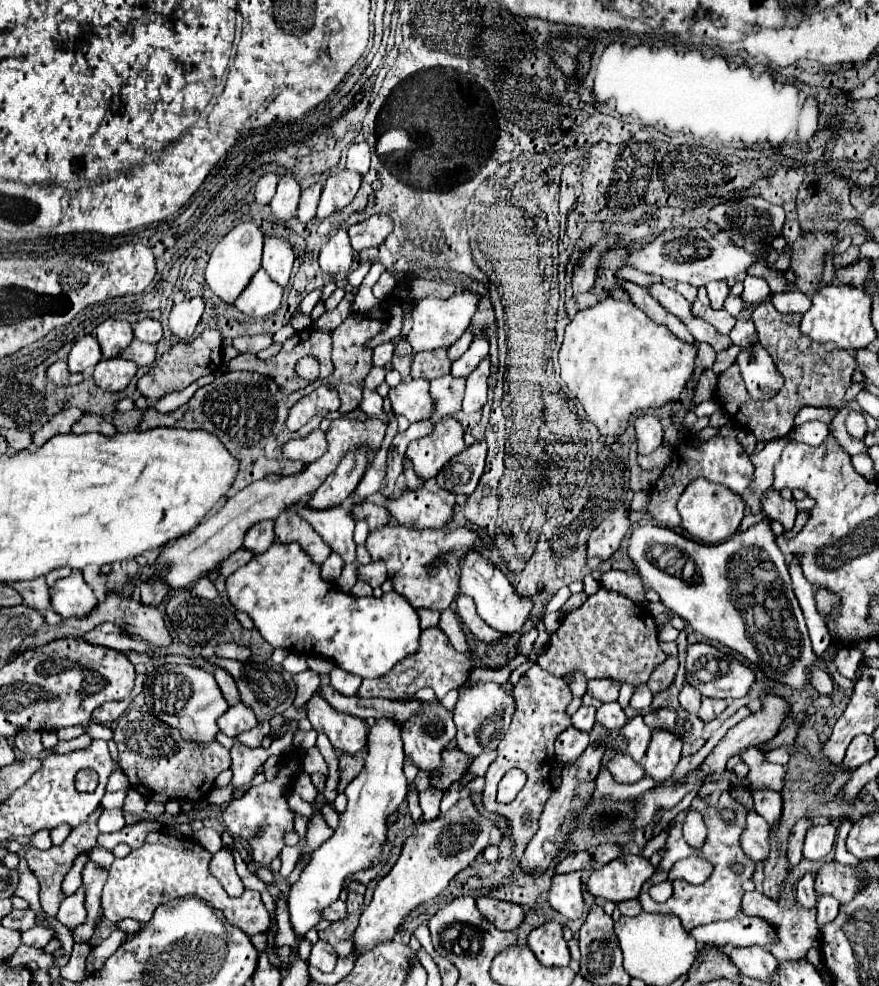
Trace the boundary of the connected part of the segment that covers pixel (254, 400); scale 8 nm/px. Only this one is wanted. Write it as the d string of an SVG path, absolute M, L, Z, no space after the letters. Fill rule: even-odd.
M228 371L224 375L218 375L206 387L198 389L192 401L174 413L162 415L154 407L148 407L144 411L142 421L138 423L138 431L146 431L152 427L182 427L188 431L206 429L208 433L214 433L230 451L230 455L236 455L240 461L238 475L234 481L234 491L240 491L252 481L264 479L268 475L294 475L302 469L304 461L286 461L286 457L282 455L282 447L286 441L295 437L306 437L314 428L318 428L328 411L315 415L297 432L288 431L284 421L290 407L302 396L311 393L316 386L317 382L309 384L287 396L278 389L278 385L272 379L264 375L250 371Z

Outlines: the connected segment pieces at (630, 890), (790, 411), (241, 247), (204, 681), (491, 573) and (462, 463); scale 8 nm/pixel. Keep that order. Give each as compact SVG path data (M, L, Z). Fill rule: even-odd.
M620 855L608 865L592 871L586 889L594 897L620 903L638 897L644 877L650 877L650 861L642 855Z
M762 301L752 309L752 323L758 329L760 345L772 357L778 373L784 377L782 389L768 401L754 401L734 363L724 373L718 375L716 401L728 413L728 417L742 429L748 429L756 435L758 441L770 441L784 437L792 431L794 415L802 407L836 407L840 409L846 389L850 387L856 361L852 353L838 349L834 343L810 341L810 337L800 331L800 313L778 313L770 301Z
M252 221L238 223L222 241L218 253L212 253L208 259L206 267L206 283L208 287L226 303L234 303L234 299L246 289L250 283L252 275L260 269L260 259L262 259L262 241L264 235L260 227Z
M148 665L144 679L144 701L148 711L170 727L178 727L184 739L190 741L214 741L218 733L216 719L228 709L214 675L188 665Z
M472 551L468 555L462 557L462 565L460 565L460 593L468 595L474 599L476 611L478 615L496 631L502 633L516 633L524 627L524 623L530 619L530 609L532 609L532 601L518 597L514 587L510 585L510 581L506 579L506 575L488 559L484 559L480 553Z
M486 441L466 447L440 469L436 477L438 485L456 495L470 495L476 489L480 475L484 473L484 459Z

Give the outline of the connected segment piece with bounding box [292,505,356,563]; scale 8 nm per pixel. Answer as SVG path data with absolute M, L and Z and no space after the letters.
M292 505L292 509L306 519L318 535L332 547L332 551L340 553L340 557L346 563L356 561L356 543L352 541L354 533L354 519L350 517L350 511L342 505L336 505L334 509L310 509L308 505Z

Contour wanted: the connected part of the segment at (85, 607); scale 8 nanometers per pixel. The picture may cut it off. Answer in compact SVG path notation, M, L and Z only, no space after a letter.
M72 573L66 579L58 579L50 587L50 605L52 609L68 619L68 617L84 617L96 607L98 599L94 591L86 585L80 573Z

